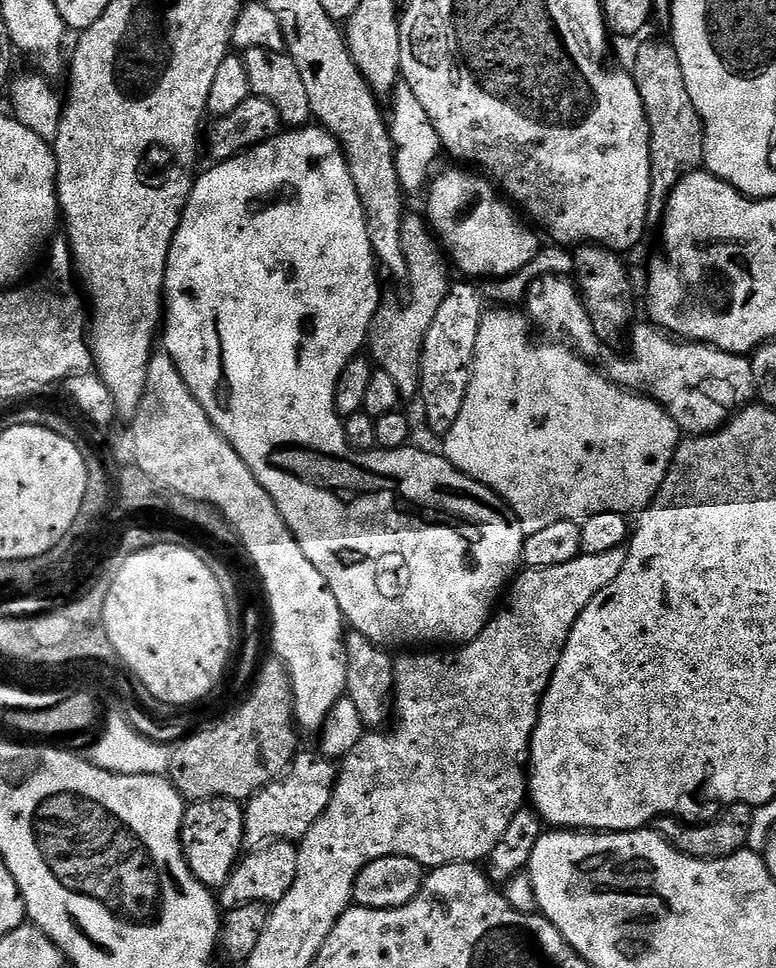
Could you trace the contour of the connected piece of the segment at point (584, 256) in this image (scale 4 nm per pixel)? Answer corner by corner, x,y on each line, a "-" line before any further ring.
586,244
577,247
574,252
574,280
578,285
580,299
590,314
598,338
605,345
614,343
623,334
624,327
626,332
636,312
636,304
632,301
632,276
620,260
623,259
617,253
599,244

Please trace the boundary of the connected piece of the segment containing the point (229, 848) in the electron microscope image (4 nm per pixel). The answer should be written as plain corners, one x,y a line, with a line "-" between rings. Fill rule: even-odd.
219,796
213,800
197,800
184,810
184,821
180,827
180,845
186,862
207,888
219,890
236,869
245,851
244,810
239,800
227,800

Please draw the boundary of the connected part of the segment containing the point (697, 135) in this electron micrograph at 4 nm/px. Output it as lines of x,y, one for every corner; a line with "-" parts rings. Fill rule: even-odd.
646,41
636,52
636,65
630,68
630,75
636,80
638,94
642,94
650,126
652,185
648,206
662,206
660,200
668,198
680,179
704,163
704,120
694,102
690,102
690,90
686,90
686,78
682,78
682,62
678,62
671,43

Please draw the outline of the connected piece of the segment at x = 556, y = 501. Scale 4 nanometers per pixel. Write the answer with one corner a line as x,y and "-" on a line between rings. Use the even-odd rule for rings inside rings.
500,306
497,312
485,311
482,322
478,326
478,346
474,346
474,362
472,363
472,377
470,386
466,390
466,402
462,402
462,414
458,414
458,422
443,437
442,455
449,460
459,472
466,474
479,484
485,484
490,491
497,494
508,503
509,508
518,518
525,536
538,534
546,526
554,526
554,522
563,520
584,521
587,516
594,514
622,514
631,517
639,514
648,508
656,499
658,490
668,473
668,467
672,459
676,457
676,450
682,443
680,427
670,418
655,400
644,394
637,394
635,391
621,388
613,380
609,380
603,371
591,368
589,361
573,350
567,343
564,344
539,344
532,340
528,333
530,320
527,315
519,316
516,312
507,312
507,307

